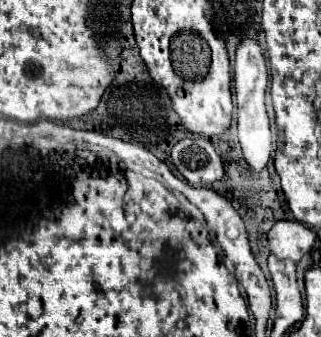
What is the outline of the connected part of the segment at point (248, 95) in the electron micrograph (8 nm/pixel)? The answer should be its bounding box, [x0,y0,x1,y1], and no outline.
[234,37,272,171]

